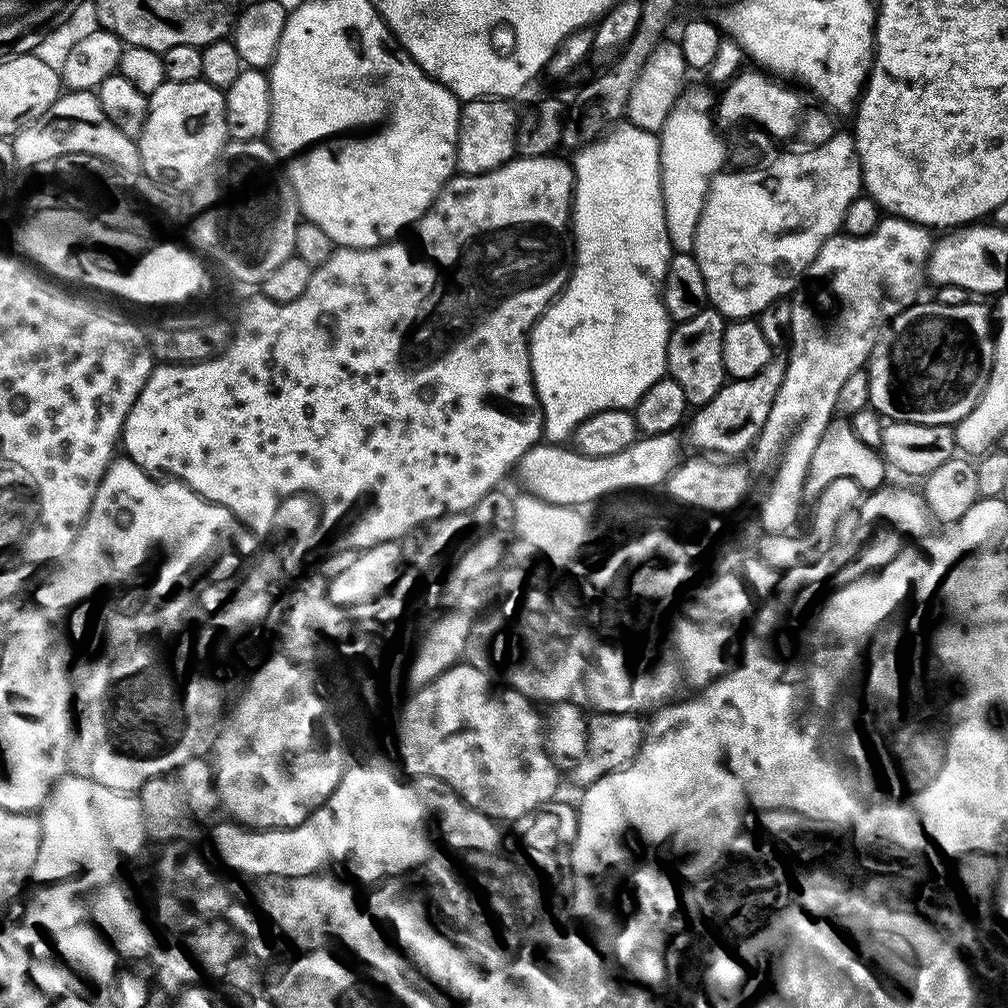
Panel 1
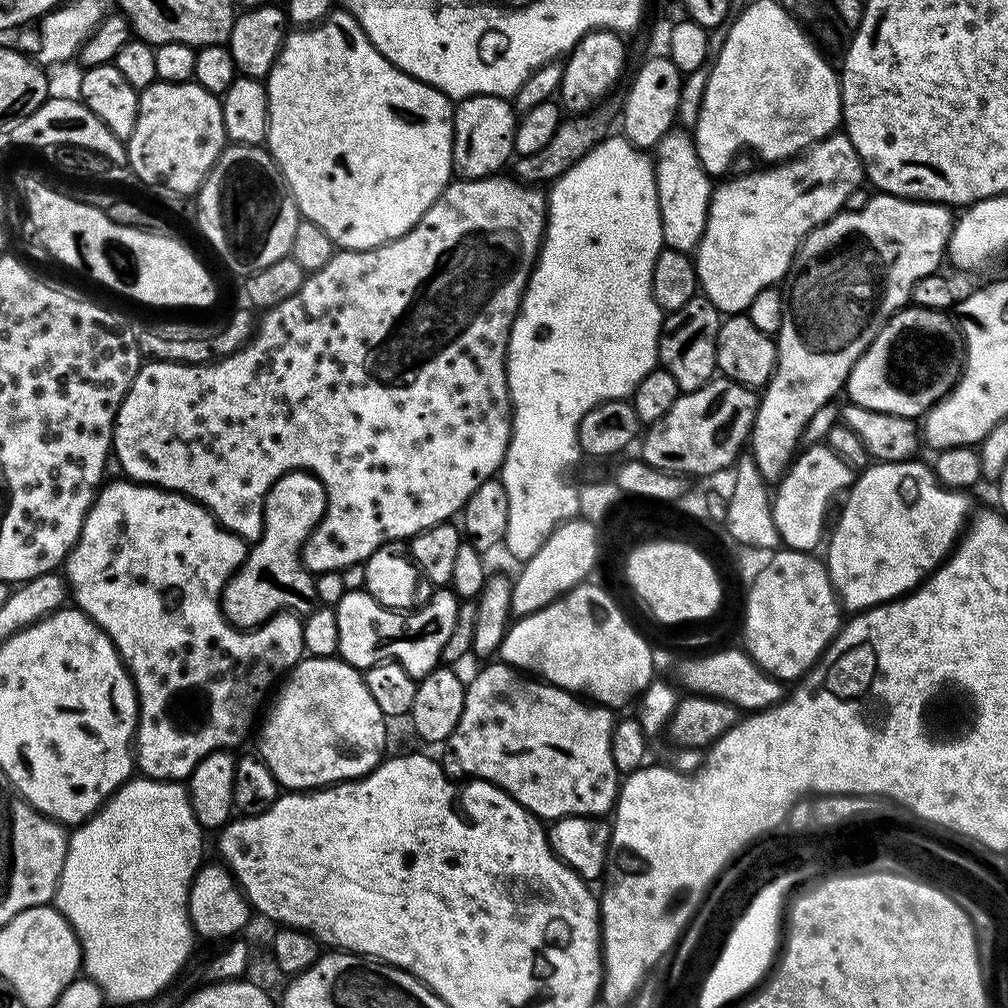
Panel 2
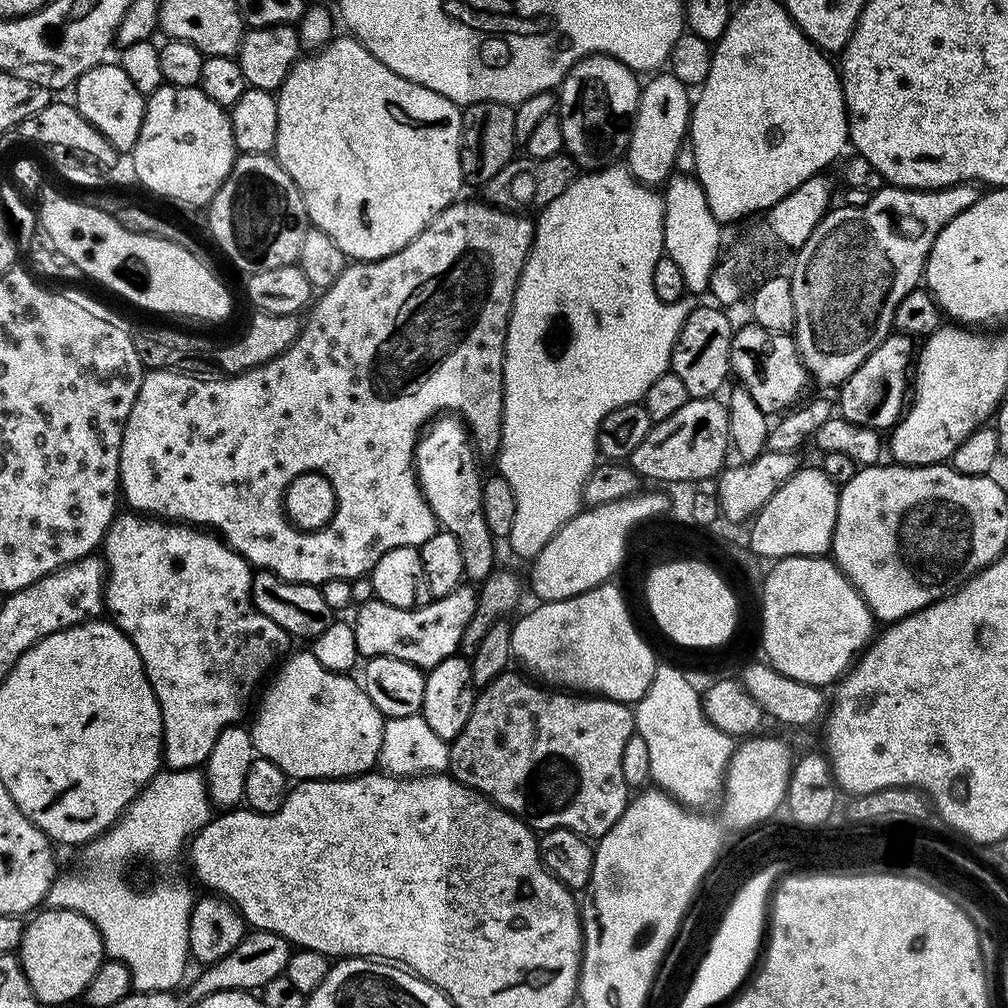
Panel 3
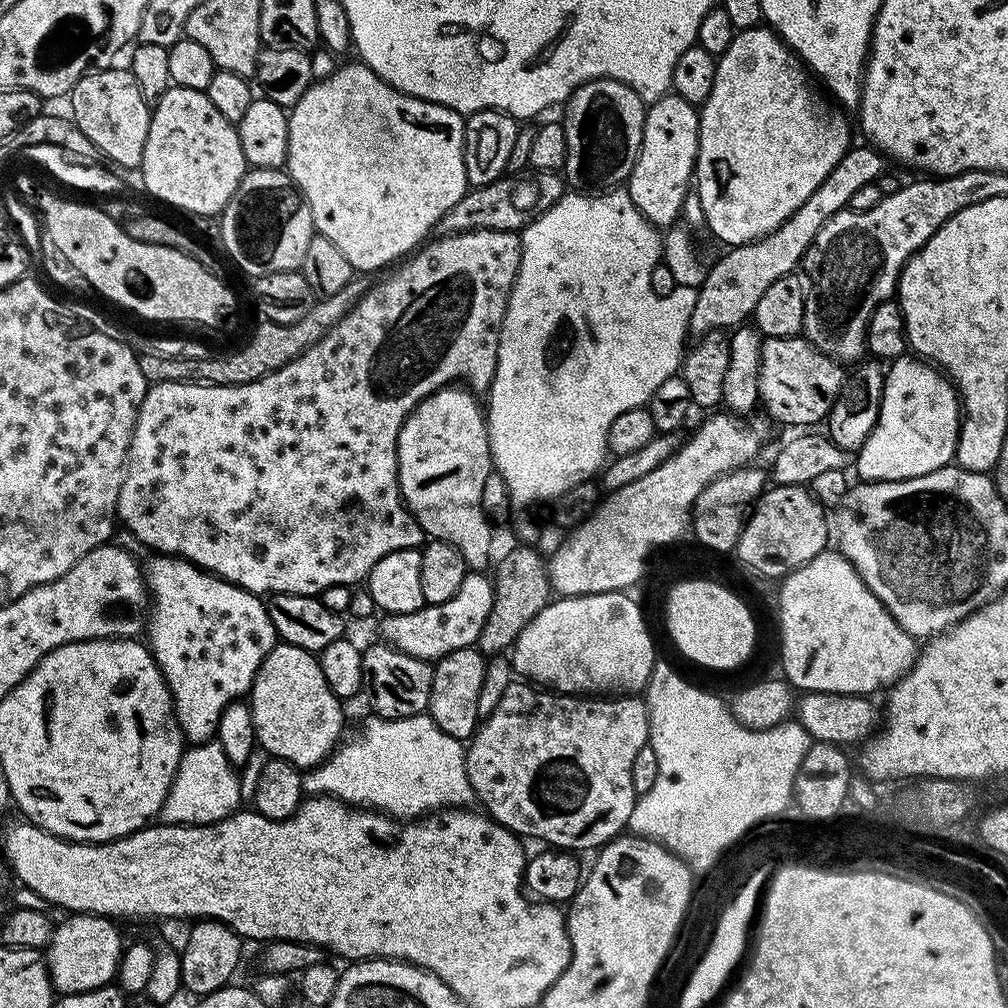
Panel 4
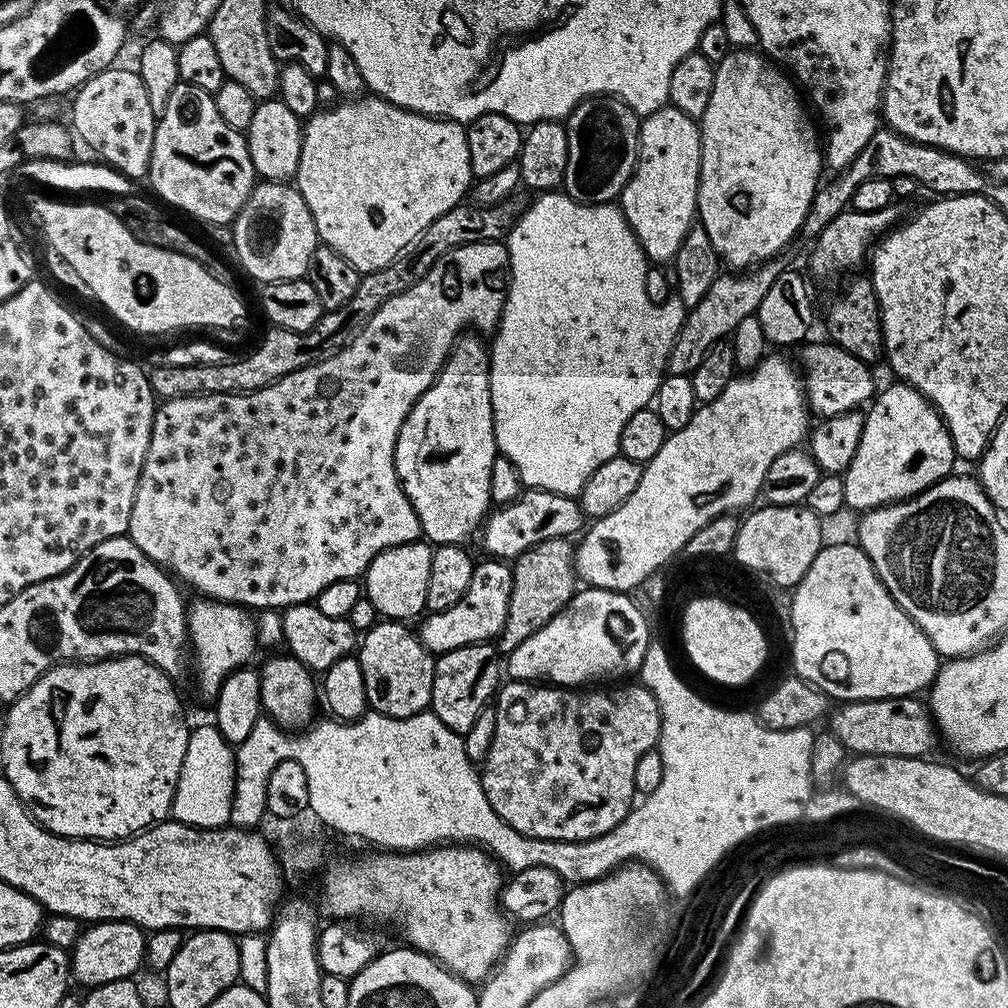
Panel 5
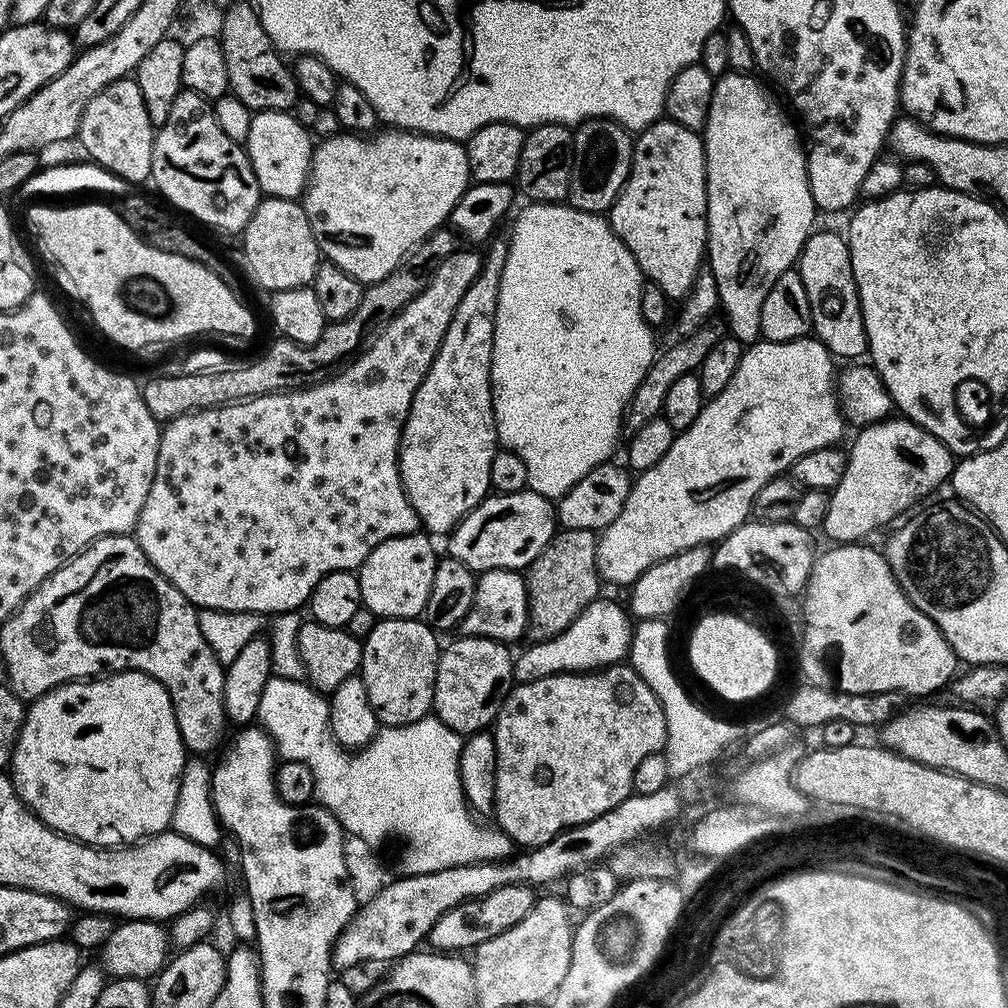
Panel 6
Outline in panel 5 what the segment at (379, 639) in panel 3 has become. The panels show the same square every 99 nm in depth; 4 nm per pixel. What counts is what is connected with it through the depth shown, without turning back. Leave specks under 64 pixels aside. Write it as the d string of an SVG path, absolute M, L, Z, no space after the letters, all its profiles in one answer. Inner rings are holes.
M484 558L477 563L470 578L469 588L444 612L431 612L419 621L420 643L433 654L458 650L462 646L492 642L501 635L510 610L512 564L503 559Z

